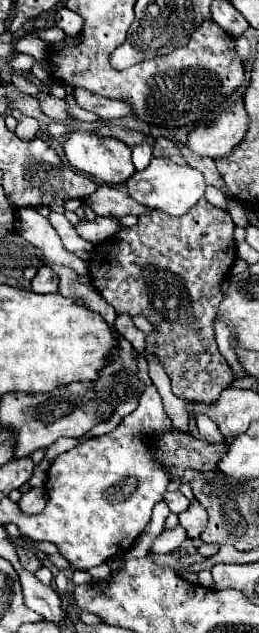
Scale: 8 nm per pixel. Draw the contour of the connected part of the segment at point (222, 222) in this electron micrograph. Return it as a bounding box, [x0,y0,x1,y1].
[89,199,235,403]

